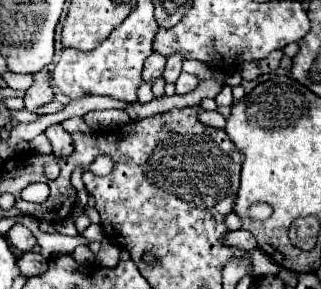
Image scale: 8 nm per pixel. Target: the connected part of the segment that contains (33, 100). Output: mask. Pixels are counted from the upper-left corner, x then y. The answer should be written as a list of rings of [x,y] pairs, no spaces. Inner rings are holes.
[[[44,68],[42,72],[34,74],[34,86],[28,88],[28,92],[26,92],[26,96],[24,96],[26,110],[34,112],[34,110],[38,110],[40,106],[44,106],[44,104],[48,104],[48,102],[54,100],[54,92],[52,92],[52,88],[48,86],[48,80],[50,80],[50,76],[48,76],[48,70],[46,70],[46,68]]]

